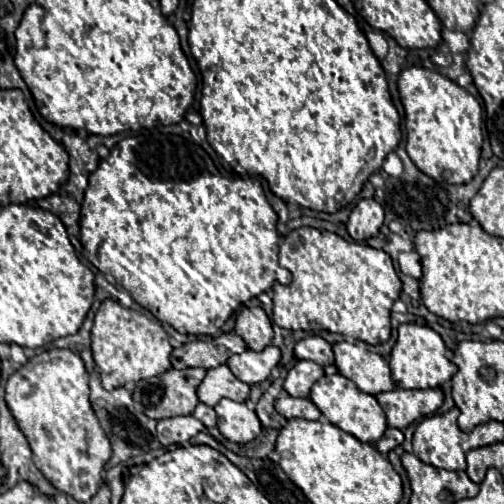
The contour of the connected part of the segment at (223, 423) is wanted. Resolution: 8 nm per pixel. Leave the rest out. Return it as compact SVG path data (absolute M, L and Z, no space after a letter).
M223 398L215 406L215 412L217 412L219 432L235 444L247 444L261 434L261 422L257 414L251 408L247 408L247 404L243 402L233 402Z

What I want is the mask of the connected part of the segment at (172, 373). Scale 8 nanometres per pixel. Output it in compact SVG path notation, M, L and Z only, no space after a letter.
M185 368L185 370L167 370L161 376L153 376L147 380L139 380L137 388L133 392L133 402L139 412L153 420L163 420L171 416L187 416L193 414L193 408L199 404L197 398L197 386L205 378L207 370L205 368Z

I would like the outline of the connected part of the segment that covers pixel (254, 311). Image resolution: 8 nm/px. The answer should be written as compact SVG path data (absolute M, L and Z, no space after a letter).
M253 306L253 308L241 308L239 316L237 316L237 324L235 324L235 332L245 340L245 344L255 350L261 352L265 346L271 344L273 340L273 328L271 328L271 320L267 318L267 314L263 312L263 308Z

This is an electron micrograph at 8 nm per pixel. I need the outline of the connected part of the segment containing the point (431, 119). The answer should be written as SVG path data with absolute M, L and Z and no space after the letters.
M407 68L399 76L399 94L405 108L405 128L407 128L407 154L415 162L421 172L433 176L433 180L445 180L449 184L467 184L479 170L479 156L481 156L481 120L483 110L479 102L453 80L441 76L439 72L425 70L425 68Z

